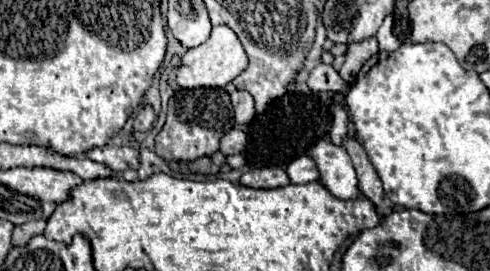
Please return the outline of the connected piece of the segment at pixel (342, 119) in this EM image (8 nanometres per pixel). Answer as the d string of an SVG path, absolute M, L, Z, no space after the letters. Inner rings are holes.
M338 104L332 106L332 114L334 114L334 120L332 120L332 130L330 130L330 142L340 146L348 134L348 114Z

